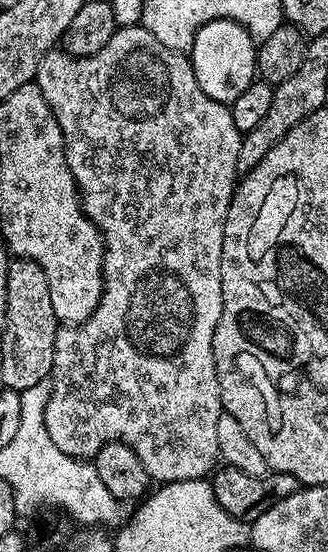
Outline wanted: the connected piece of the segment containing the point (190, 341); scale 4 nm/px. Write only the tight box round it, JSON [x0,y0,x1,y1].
[34,26,242,484]

